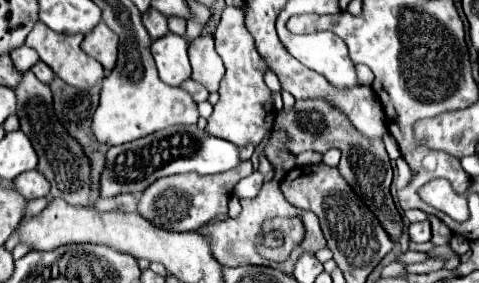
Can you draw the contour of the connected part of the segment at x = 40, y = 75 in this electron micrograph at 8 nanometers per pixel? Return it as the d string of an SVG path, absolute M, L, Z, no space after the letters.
M38 62L32 66L32 72L36 74L36 78L44 84L50 84L50 80L54 80L54 72L44 64L44 62Z

